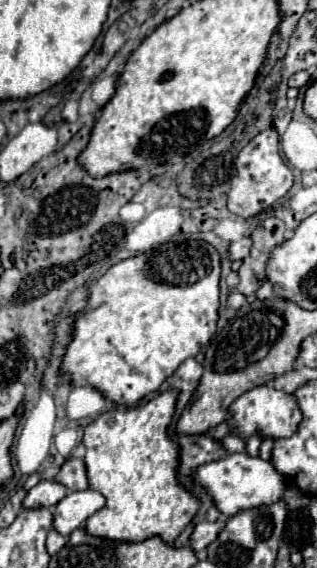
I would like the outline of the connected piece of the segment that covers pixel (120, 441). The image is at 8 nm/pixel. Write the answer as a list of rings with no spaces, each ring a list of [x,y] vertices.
[[[169,389],[149,403],[107,411],[85,427],[83,445],[87,449],[89,489],[105,497],[105,507],[85,521],[89,535],[127,543],[161,537],[163,543],[171,545],[195,517],[199,501],[177,483],[177,445],[167,435],[175,401],[177,391]]]

